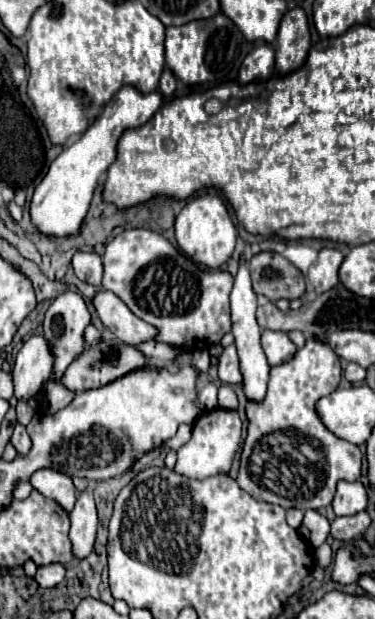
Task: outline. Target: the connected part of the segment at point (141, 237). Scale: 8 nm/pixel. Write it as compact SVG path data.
M127 229L117 235L105 249L103 255L103 289L113 291L139 319L151 323L157 329L155 341L167 343L173 347L189 347L201 349L211 347L221 341L225 333L231 331L231 309L229 309L229 293L233 287L233 277L227 271L211 271L181 251L177 251L163 235L149 229Z

